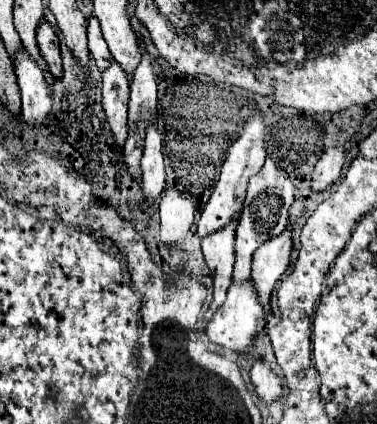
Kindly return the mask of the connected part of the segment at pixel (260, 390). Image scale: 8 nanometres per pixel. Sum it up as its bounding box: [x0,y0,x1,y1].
[250,358,282,402]

